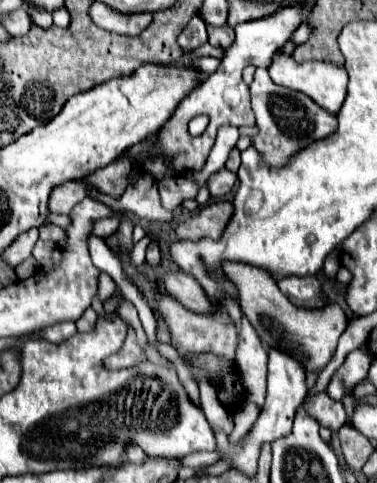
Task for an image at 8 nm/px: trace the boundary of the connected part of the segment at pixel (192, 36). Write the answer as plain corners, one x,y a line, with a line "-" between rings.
192,16
192,20
186,24
186,28
182,30
182,34
178,36
178,44
184,52
190,52
190,50
196,50
200,46
204,46
208,42
206,38
206,24

